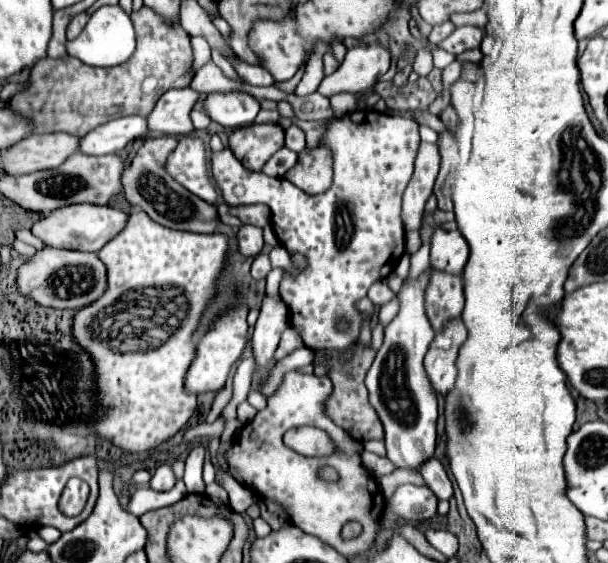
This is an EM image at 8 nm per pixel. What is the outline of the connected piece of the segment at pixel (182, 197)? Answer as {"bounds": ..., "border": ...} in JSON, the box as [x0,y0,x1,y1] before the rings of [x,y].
{"bounds":[123,136,217,234],"border":[[[159,136],[159,138],[147,138],[143,146],[133,156],[131,164],[123,170],[123,192],[131,206],[141,208],[151,220],[155,220],[161,226],[173,228],[173,230],[187,230],[187,232],[201,232],[211,234],[217,226],[217,208],[195,194],[191,194],[187,188],[177,184],[171,174],[165,170],[167,156],[175,150],[177,138],[175,136]]]}

